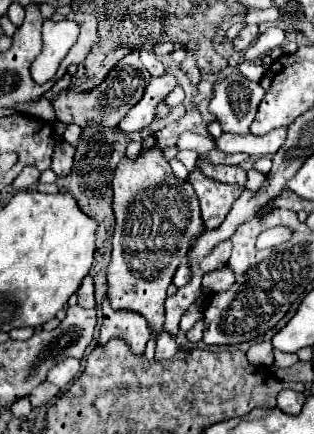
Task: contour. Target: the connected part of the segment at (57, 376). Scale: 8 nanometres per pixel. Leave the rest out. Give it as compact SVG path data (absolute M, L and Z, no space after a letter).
M77 359L59 361L59 365L55 365L55 369L49 369L47 381L57 385L57 387L65 387L69 381L75 379L77 371L79 371L79 361Z

